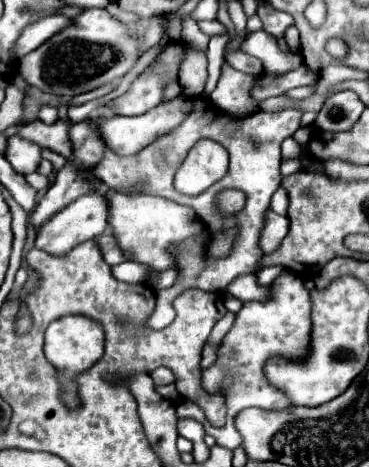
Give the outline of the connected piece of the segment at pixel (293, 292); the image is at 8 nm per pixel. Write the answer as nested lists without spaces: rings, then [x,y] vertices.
[[[282,270],[276,280],[272,282],[270,288],[270,298],[260,302],[248,302],[242,306],[242,310],[236,314],[236,322],[232,326],[232,330],[226,334],[222,348],[218,350],[218,360],[214,366],[204,370],[204,386],[212,388],[214,392],[224,394],[226,402],[228,402],[228,420],[222,428],[216,428],[208,422],[208,418],[204,416],[204,410],[194,404],[194,402],[178,402],[176,404],[176,414],[178,418],[194,418],[198,420],[206,434],[214,436],[218,446],[224,446],[228,450],[234,450],[242,444],[238,430],[234,428],[234,418],[240,410],[256,406],[256,408],[264,408],[264,410],[282,410],[292,406],[288,402],[288,398],[276,390],[274,386],[268,386],[262,366],[266,362],[266,358],[272,356],[286,356],[286,358],[298,358],[306,354],[308,348],[308,334],[312,328],[310,322],[310,296],[308,290],[304,288],[302,278],[292,272],[292,270]]]

